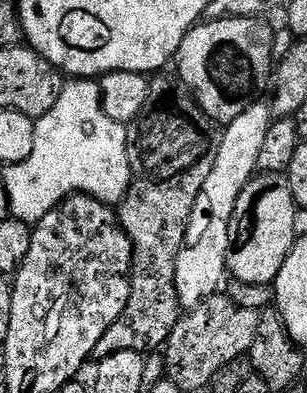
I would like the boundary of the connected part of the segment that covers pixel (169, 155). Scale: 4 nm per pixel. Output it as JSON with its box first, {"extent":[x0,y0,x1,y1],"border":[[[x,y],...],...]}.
{"extent":[92,83,218,362],"border":[[[154,83],[149,90],[147,108],[147,114],[134,120],[127,128],[129,170],[135,178],[130,179],[127,194],[119,205],[121,229],[133,244],[129,301],[123,314],[119,314],[107,334],[99,338],[92,355],[92,359],[97,362],[103,358],[111,358],[111,354],[123,354],[124,351],[149,354],[152,348],[160,349],[169,341],[171,330],[175,330],[183,315],[182,306],[177,301],[175,262],[185,241],[185,232],[189,229],[195,198],[199,198],[199,190],[203,190],[203,182],[207,182],[211,166],[215,166],[217,157],[218,141],[215,139],[215,132],[213,136],[214,125],[204,115],[193,116],[195,105],[188,95],[180,96],[169,84]]]}

